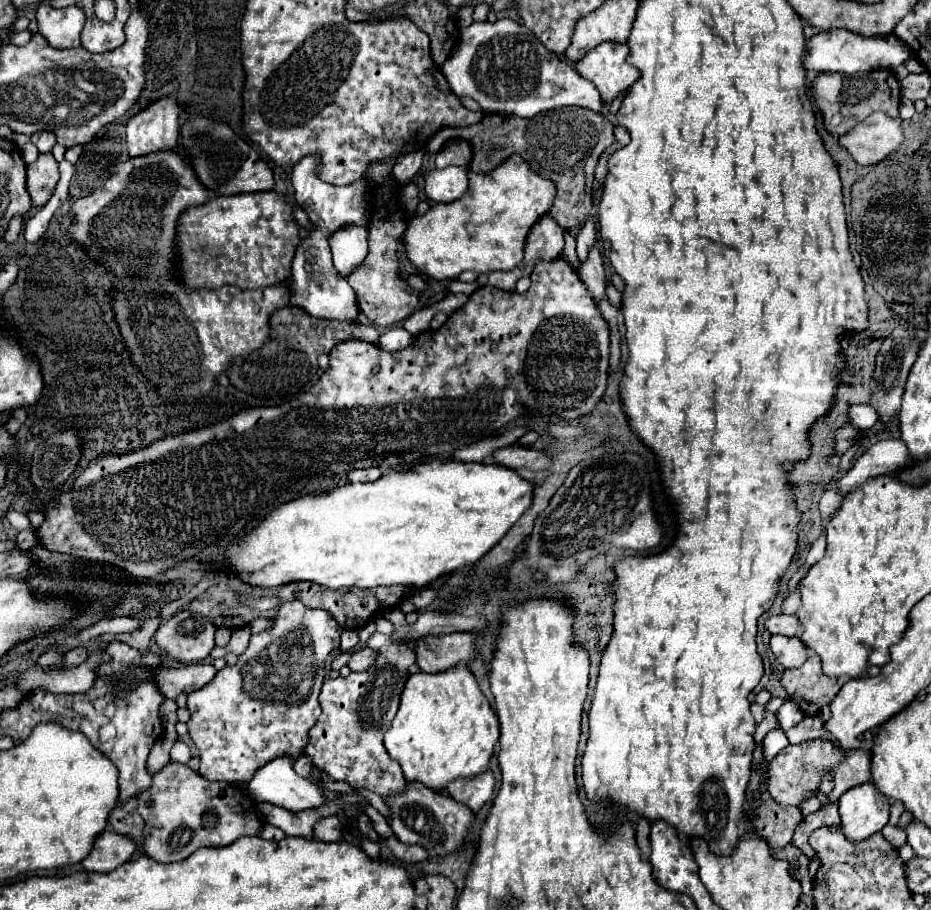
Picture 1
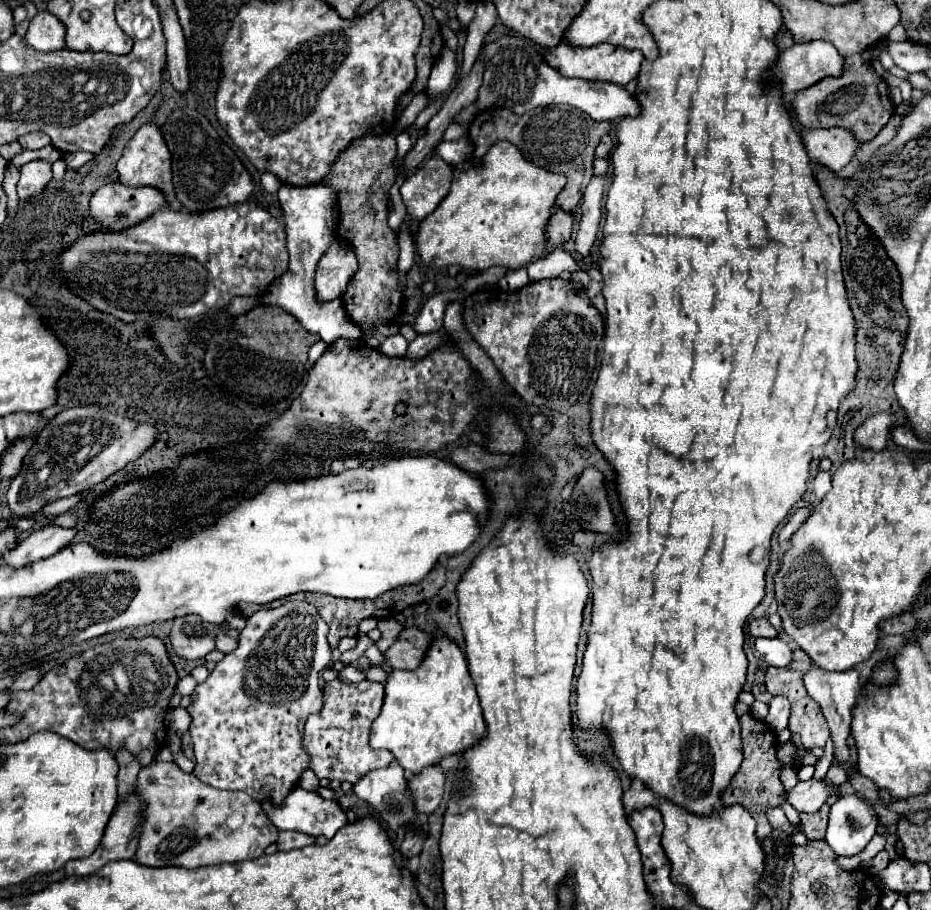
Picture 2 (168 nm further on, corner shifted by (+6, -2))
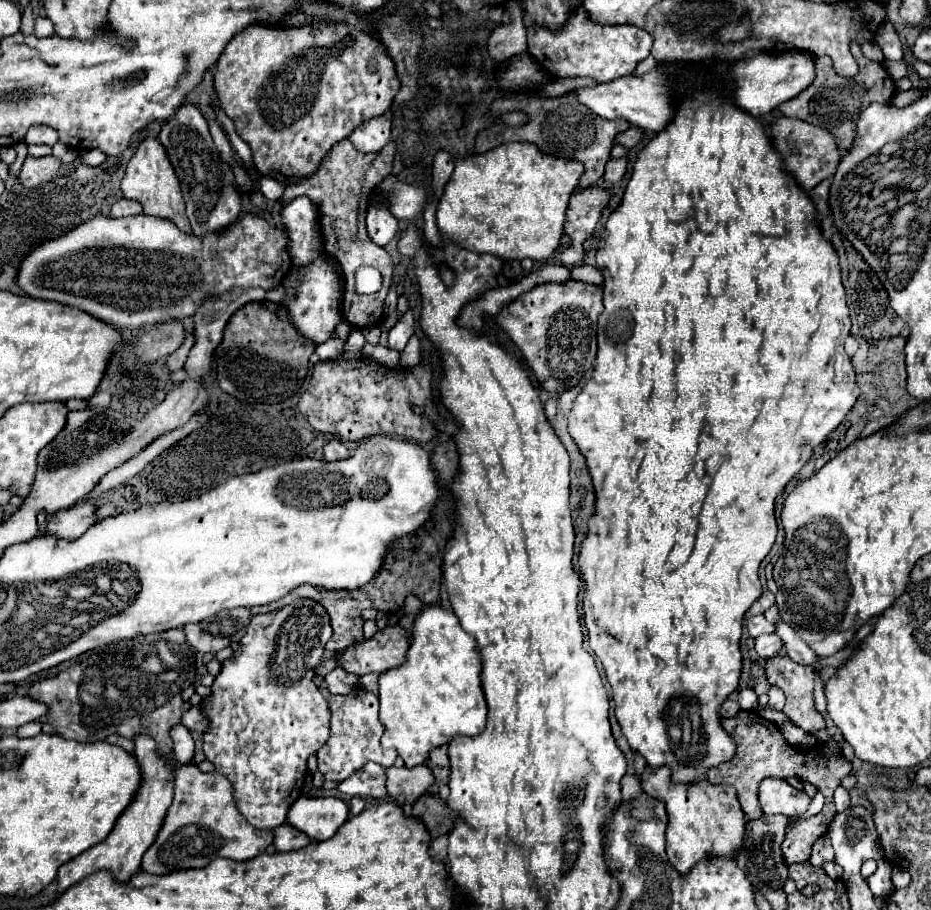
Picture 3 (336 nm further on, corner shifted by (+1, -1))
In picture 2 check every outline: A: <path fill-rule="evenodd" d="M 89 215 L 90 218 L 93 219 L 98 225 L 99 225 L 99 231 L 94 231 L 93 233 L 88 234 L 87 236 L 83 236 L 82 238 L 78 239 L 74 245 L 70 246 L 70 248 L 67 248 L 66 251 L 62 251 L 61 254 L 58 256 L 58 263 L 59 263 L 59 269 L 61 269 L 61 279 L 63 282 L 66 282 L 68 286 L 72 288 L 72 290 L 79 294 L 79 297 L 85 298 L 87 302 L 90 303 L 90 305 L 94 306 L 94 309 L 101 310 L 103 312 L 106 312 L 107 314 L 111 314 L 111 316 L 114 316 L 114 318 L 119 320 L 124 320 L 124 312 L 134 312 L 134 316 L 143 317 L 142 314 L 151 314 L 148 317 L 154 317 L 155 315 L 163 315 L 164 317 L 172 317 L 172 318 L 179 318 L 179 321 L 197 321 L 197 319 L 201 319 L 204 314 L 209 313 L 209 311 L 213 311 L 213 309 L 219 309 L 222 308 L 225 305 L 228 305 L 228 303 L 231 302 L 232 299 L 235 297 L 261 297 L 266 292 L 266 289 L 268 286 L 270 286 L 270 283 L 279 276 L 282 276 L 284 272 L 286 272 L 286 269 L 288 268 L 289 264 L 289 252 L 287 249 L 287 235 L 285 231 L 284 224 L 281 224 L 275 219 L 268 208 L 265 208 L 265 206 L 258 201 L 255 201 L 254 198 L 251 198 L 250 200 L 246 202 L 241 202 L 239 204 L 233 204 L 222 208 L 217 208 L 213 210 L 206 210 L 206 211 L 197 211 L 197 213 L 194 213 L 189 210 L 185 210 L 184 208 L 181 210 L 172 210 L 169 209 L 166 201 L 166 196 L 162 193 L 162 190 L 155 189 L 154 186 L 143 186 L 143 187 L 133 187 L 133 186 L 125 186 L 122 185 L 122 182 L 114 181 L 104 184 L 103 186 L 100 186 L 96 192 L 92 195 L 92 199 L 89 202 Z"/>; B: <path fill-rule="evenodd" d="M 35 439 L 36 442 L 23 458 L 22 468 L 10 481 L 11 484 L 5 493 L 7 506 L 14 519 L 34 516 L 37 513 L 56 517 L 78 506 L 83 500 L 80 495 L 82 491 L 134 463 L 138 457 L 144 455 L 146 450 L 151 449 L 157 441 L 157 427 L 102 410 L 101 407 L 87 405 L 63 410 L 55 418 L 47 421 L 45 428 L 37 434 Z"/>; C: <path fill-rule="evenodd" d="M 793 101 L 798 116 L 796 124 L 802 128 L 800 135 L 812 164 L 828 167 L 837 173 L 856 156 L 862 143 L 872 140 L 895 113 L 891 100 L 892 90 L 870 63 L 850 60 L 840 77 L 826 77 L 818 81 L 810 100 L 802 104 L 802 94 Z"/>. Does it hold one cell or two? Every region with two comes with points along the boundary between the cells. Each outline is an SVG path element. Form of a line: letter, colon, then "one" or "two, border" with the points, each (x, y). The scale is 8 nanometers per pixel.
A: two, border (167, 206), (158, 209), (135, 225), (121, 230), (99, 230)
B: two, border (79, 494), (61, 497), (53, 502), (50, 501), (39, 512)
C: two, border (802, 129), (832, 126), (846, 127), (862, 142)

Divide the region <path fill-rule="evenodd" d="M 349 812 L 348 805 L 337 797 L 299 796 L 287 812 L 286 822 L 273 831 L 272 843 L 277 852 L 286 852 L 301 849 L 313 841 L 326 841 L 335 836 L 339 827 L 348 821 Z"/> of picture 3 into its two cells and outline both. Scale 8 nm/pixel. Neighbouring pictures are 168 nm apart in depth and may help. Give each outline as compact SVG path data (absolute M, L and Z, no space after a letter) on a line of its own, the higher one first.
M299 796L287 812L286 822L314 842L326 841L348 821L349 812L348 805L337 797Z
M287 822L283 823L283 825L276 828L273 832L274 841L272 843L277 852L301 849L313 842L303 831L293 827L293 825L289 825Z

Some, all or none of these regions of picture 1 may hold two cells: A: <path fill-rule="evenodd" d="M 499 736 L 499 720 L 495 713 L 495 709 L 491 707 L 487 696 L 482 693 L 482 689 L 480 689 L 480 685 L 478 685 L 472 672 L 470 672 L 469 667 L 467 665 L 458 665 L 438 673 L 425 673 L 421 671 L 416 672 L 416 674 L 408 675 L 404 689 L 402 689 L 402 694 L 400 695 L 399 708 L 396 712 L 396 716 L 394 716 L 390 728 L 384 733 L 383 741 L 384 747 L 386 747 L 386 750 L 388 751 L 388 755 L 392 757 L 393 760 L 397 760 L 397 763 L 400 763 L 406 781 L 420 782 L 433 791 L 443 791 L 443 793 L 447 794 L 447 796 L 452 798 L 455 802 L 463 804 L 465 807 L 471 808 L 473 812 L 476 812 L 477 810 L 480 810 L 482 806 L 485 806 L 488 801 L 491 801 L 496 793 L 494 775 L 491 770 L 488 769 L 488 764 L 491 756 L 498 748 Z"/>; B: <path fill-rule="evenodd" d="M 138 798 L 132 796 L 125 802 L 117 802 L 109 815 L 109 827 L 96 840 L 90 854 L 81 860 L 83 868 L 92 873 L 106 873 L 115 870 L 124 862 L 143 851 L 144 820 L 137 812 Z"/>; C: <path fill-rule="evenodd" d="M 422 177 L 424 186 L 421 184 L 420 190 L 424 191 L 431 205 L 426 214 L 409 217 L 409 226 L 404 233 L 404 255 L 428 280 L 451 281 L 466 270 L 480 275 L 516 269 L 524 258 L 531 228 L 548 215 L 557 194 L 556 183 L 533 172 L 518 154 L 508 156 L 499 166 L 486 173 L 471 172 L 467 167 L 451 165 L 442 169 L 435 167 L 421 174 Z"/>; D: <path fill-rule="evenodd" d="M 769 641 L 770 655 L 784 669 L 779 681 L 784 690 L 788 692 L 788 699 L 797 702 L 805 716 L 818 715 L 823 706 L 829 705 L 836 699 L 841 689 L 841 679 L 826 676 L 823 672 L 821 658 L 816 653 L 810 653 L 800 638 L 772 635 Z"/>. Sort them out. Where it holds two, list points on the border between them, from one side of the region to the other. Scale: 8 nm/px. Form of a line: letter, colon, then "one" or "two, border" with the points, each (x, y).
A: two, border (487, 770), (471, 777), (451, 779), (442, 788), (443, 790)
B: two, border (109, 827), (130, 836), (134, 840), (138, 852)
C: two, border (469, 171), (467, 173), (468, 187), (461, 196), (452, 201), (431, 203)
D: two, border (810, 653), (798, 667), (784, 669)

